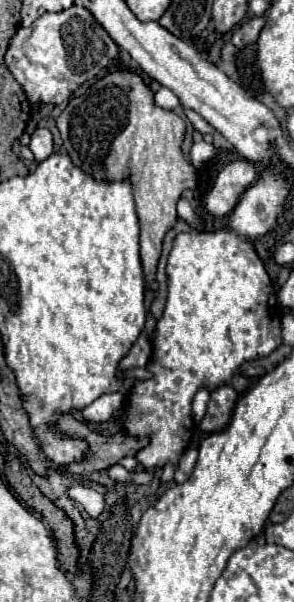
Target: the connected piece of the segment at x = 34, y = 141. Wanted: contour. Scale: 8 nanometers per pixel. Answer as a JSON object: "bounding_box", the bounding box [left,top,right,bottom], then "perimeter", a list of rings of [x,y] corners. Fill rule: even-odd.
{"bounding_box":[29,128,55,162],"perimeter":[[[37,128],[35,134],[31,136],[31,144],[29,144],[31,152],[35,154],[37,162],[47,160],[55,150],[53,150],[53,134],[45,128]]]}

